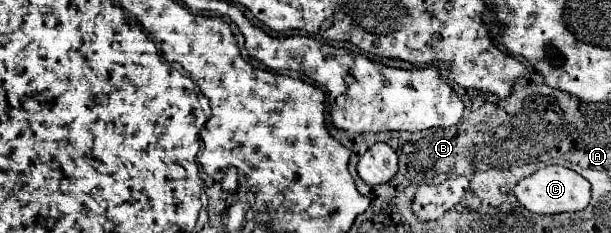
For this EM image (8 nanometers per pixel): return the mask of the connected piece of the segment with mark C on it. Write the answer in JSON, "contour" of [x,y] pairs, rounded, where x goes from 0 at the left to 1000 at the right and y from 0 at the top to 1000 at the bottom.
{"contour":[[[895,712],[869,755],[856,764],[843,807],[840,807],[846,858],[853,884],[859,884],[866,910],[876,918],[918,918],[918,910],[944,910],[957,901],[967,867],[967,790],[948,755],[944,738],[921,721],[921,712]]]}

